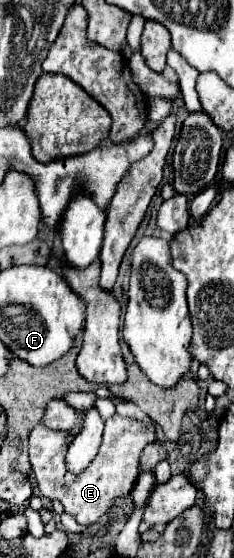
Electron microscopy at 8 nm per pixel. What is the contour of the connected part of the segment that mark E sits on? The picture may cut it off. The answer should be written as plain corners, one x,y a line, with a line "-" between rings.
114,414
112,418
106,420
102,446
100,446
96,458
90,462
90,466
84,472
74,474
66,466
66,454
70,448
68,430
52,430
52,428
44,426
44,422
38,422
28,434
28,452
30,452
32,474
38,482
42,496
46,496
50,500
60,500
66,514
74,516
78,524
88,526
88,524
98,522
98,518
114,504
116,498
122,498
132,490
136,476
138,476
142,448
154,440
156,440
154,426
142,426
134,420

